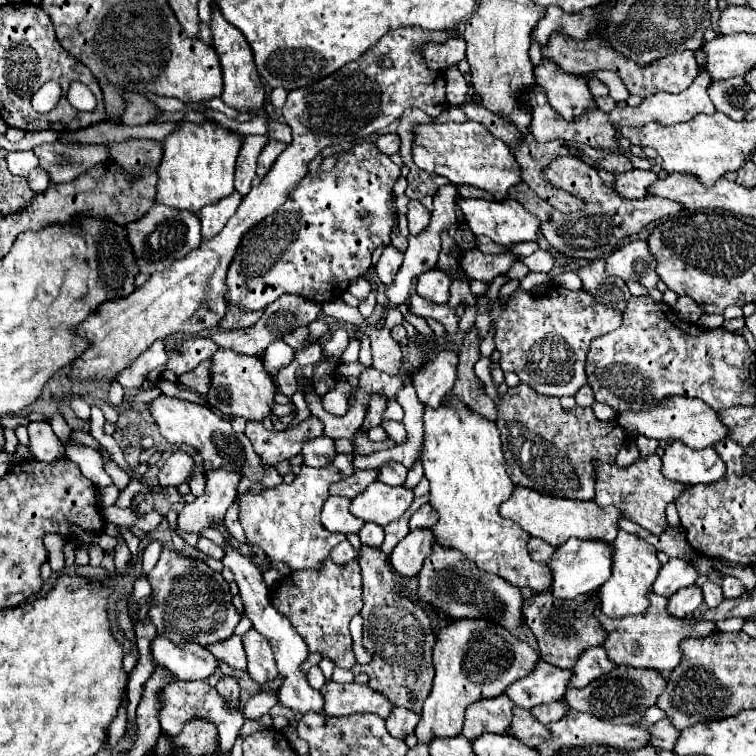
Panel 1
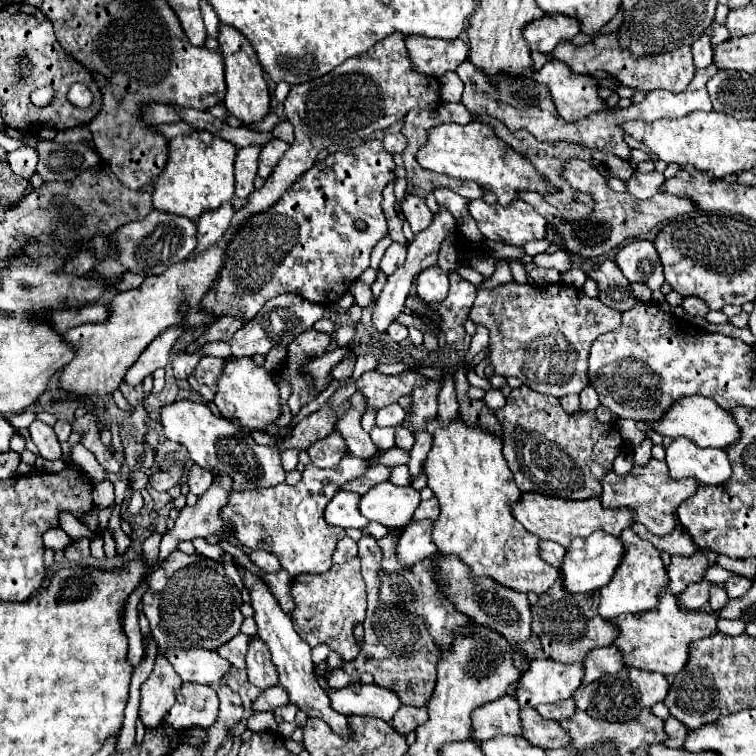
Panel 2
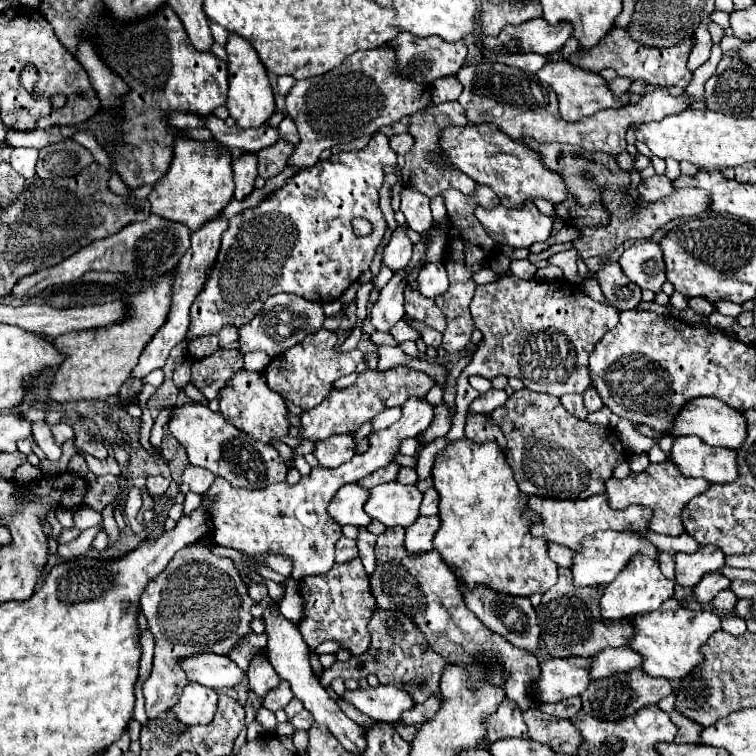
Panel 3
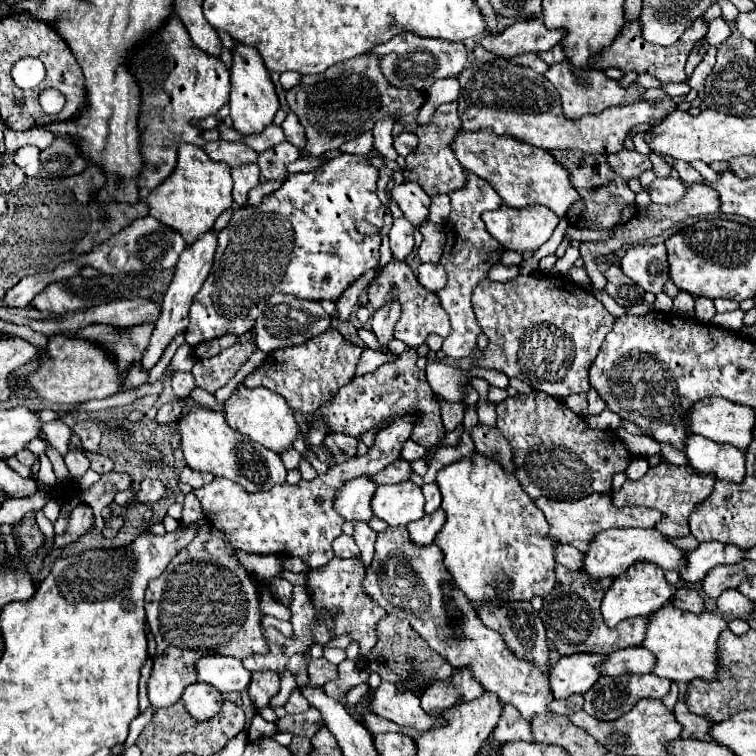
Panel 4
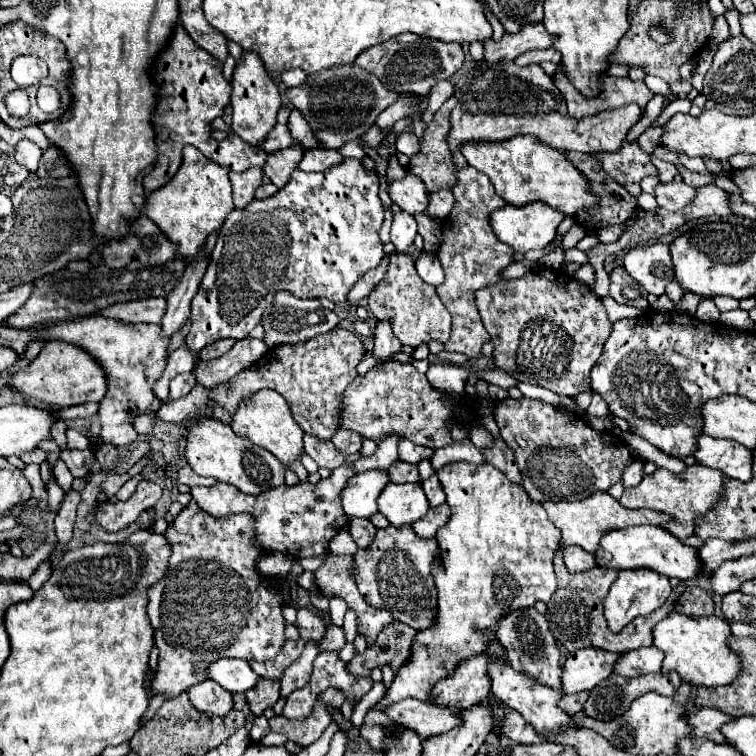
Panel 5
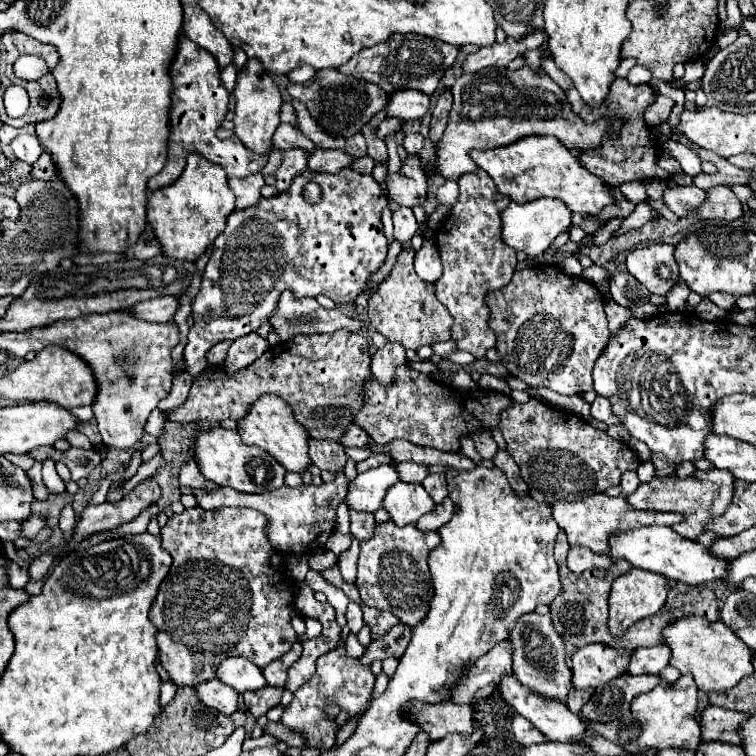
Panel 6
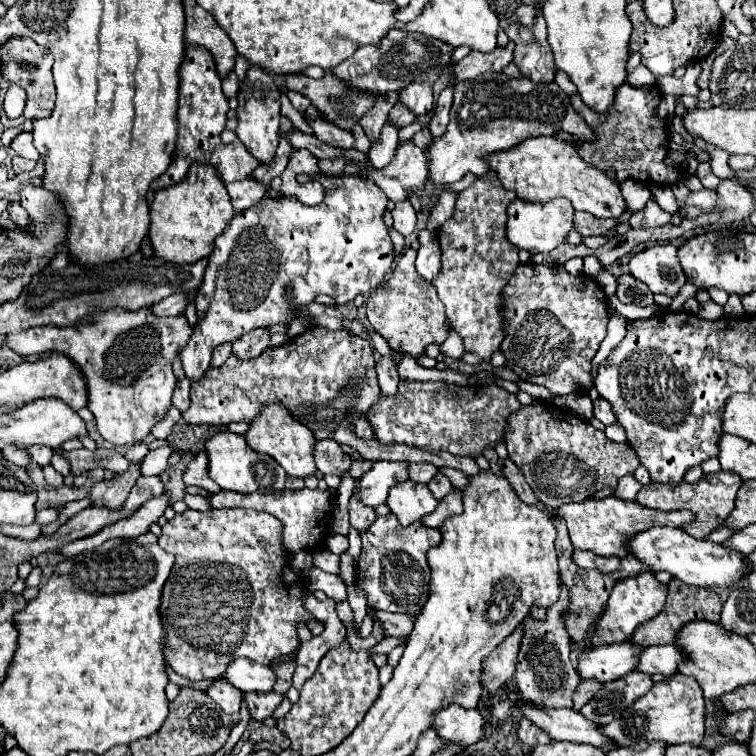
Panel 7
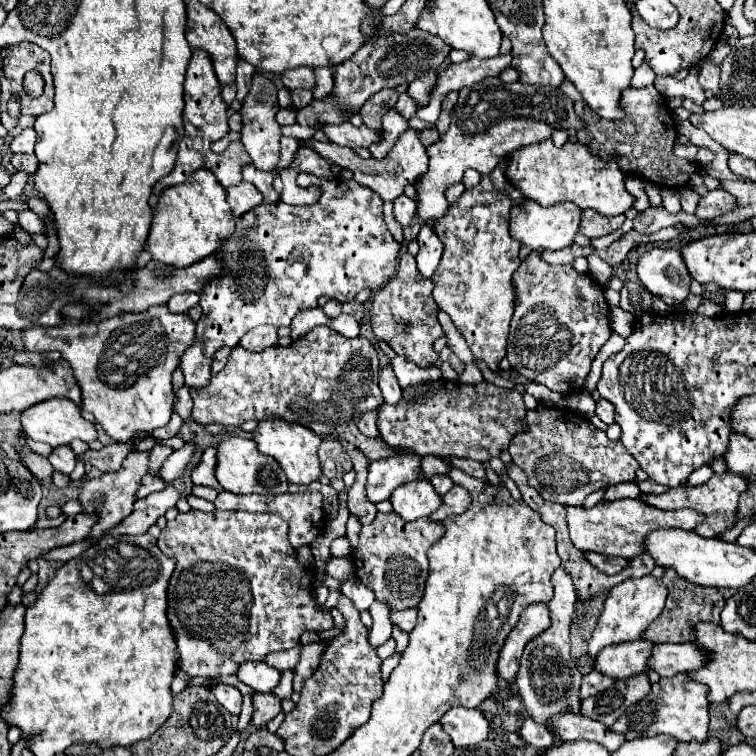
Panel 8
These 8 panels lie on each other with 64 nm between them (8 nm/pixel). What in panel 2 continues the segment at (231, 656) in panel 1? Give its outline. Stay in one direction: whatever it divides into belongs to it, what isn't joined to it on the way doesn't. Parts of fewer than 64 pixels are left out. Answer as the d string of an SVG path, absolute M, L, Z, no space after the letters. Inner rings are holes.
M248 634L234 636L228 646L222 646L222 648L218 650L218 654L220 654L222 658L228 658L228 662L230 662L234 668L242 670L242 668L246 666L244 656L246 656L246 650L248 650L248 644L250 644L250 642L252 642L252 636L248 636Z

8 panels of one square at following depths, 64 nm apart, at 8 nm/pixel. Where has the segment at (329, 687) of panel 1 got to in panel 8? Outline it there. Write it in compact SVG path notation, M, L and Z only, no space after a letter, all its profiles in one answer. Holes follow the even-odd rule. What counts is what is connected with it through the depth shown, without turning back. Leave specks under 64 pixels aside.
M450 708L442 718L440 724L444 726L444 732L452 738L454 746L476 746L482 740L488 740L490 736L490 724L484 718L484 714L468 708Z

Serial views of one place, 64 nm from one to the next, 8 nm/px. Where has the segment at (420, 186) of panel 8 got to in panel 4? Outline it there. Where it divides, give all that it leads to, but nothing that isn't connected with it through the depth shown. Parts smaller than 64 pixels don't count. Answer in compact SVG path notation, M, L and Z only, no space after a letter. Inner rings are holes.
M498 58L494 62L486 62L480 66L470 66L466 68L460 76L460 98L458 98L458 112L460 112L460 130L462 132L478 132L478 130L494 130L498 136L516 136L532 146L544 148L544 150L582 150L586 154L608 154L608 152L620 152L624 148L624 138L626 134L640 122L648 122L654 118L664 118L674 110L674 102L670 100L638 100L628 106L614 106L608 108L596 116L582 116L580 120L568 120L562 114L560 108L560 94L552 88L548 78L544 74L534 72L528 66L518 66L510 60Z

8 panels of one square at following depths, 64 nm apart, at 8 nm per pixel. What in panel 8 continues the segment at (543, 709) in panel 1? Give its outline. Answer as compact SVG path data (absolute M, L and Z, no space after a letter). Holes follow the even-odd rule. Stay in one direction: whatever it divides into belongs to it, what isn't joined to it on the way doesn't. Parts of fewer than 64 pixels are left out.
M592 670L590 674L586 674L582 678L582 688L580 688L580 698L586 698L586 696L594 696L606 688L612 688L612 684L616 684L618 680L612 680L610 676L602 676L600 672Z

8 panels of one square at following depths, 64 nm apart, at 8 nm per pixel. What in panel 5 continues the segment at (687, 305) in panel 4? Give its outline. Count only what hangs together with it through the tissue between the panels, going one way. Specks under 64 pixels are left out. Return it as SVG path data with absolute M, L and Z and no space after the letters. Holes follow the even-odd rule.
M686 292L684 298L682 298L682 302L678 304L678 310L682 310L682 312L688 312L688 314L692 314L693 316L700 300L700 296L696 296L696 294L692 292Z

